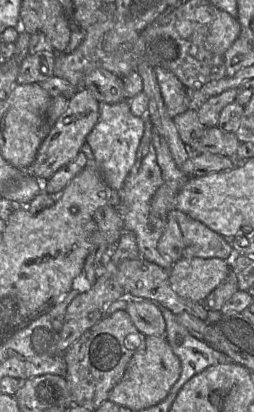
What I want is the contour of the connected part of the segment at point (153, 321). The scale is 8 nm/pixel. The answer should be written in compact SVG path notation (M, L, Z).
M129 299L126 312L137 330L146 337L165 336L165 321L156 303L147 299Z

